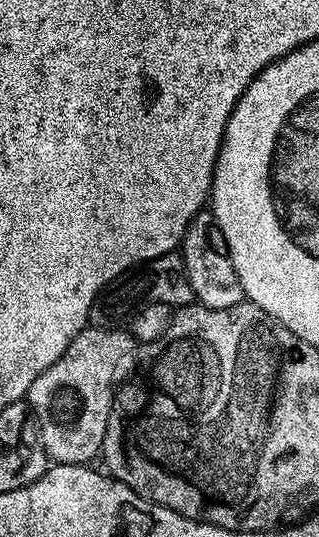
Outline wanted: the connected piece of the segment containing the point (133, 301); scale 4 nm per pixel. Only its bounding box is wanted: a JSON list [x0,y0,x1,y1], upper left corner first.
[88,251,195,329]

